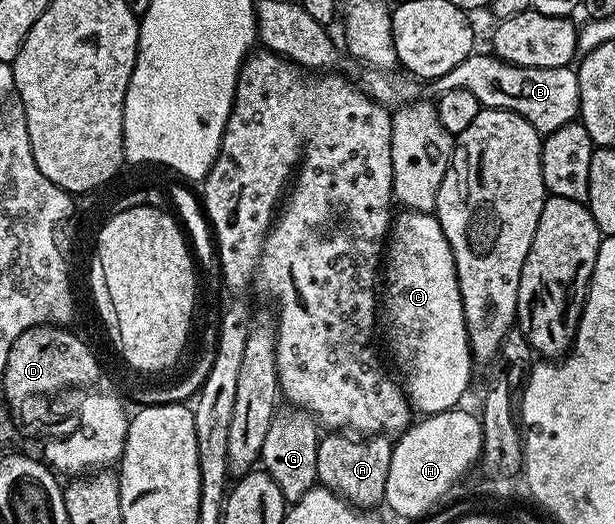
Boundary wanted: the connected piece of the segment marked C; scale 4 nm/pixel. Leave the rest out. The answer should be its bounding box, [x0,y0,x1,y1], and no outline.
[381,212,471,414]

